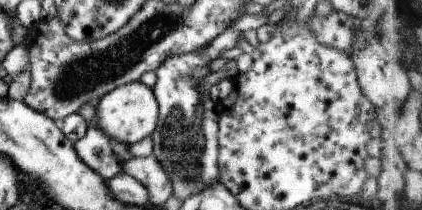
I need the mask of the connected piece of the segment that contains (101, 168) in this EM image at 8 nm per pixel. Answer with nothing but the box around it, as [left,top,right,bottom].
[71,103,131,180]

